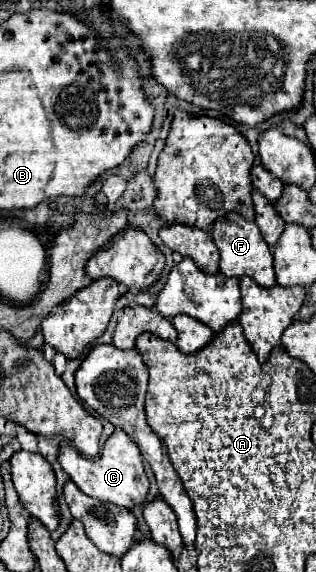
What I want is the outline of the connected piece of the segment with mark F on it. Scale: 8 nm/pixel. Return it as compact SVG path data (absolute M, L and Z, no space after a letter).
M228 213L226 217L218 219L212 225L212 239L220 251L220 271L226 277L252 277L256 283L264 287L272 287L274 279L274 265L272 265L272 251L270 245L264 241L258 225L254 221L246 221L238 213Z

